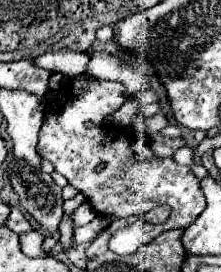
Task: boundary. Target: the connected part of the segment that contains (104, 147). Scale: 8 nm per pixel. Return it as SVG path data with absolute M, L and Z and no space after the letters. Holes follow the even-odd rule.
M97 81L89 87L89 91L83 97L65 97L63 103L55 103L53 107L49 107L49 111L45 113L45 123L39 131L39 145L37 151L41 157L45 157L47 161L51 161L55 165L55 171L61 173L75 189L83 191L85 197L89 199L89 203L93 205L93 209L101 215L113 215L113 217L131 217L131 215L143 215L159 205L169 205L171 207L171 215L165 223L159 225L149 225L147 221L139 219L123 229L119 229L111 241L109 241L109 249L117 255L133 255L141 245L153 241L159 234L171 229L183 229L189 223L193 223L193 219L197 219L197 215L205 209L205 197L199 189L199 179L195 175L189 173L189 167L177 165L177 163L159 163L157 157L153 155L151 147L149 147L149 139L141 129L135 129L133 133L129 133L131 141L125 141L125 131L121 129L107 129L103 127L103 119L109 117L113 111L117 111L123 105L123 91L119 91L119 83L117 81ZM103 163L105 169L103 171L95 171L95 167Z

